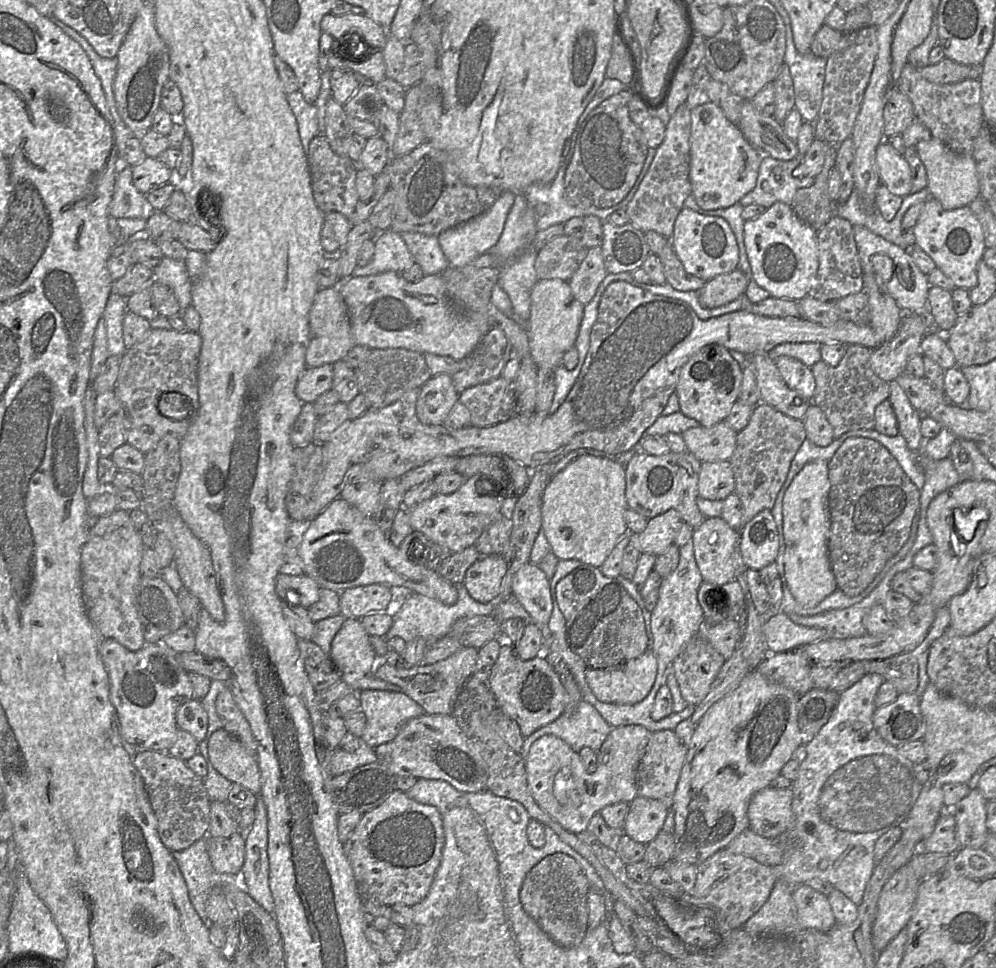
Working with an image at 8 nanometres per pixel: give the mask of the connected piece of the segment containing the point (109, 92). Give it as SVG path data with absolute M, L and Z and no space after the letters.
M54 15L50 20L55 23L59 28L61 28L61 30L65 32L70 38L77 42L84 50L92 64L95 74L101 81L102 89L105 93L107 106L111 117L120 117L113 93L113 82L117 71L116 57L109 59L99 56L91 47L91 45L86 41L86 39L79 35L75 30L62 23Z

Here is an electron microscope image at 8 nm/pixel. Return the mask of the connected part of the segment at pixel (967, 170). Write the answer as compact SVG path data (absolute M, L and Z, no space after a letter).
M933 137L919 141L915 148L926 170L930 198L939 201L944 209L953 210L968 206L980 197L976 166L972 156L955 153Z

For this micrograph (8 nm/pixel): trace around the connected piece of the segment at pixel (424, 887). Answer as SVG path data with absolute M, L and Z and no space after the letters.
M394 790L376 808L363 813L343 844L353 869L359 896L369 918L386 916L396 904L414 906L428 895L445 845L440 812Z

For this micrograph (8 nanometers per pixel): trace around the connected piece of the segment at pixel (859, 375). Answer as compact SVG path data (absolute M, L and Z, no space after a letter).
M848 345L837 366L830 366L820 360L811 367L815 378L812 404L825 414L835 439L851 430L873 429L876 407L889 398L889 383L879 378L871 369L871 352L872 349L865 346Z

